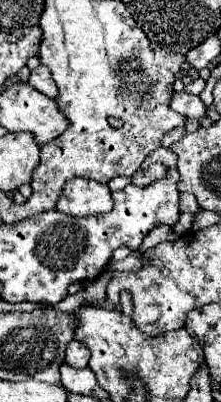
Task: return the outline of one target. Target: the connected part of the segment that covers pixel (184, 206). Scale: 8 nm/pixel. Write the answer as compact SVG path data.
M181 193L179 195L179 207L185 213L197 213L199 211L199 203L197 203L195 195L191 195L191 193Z

